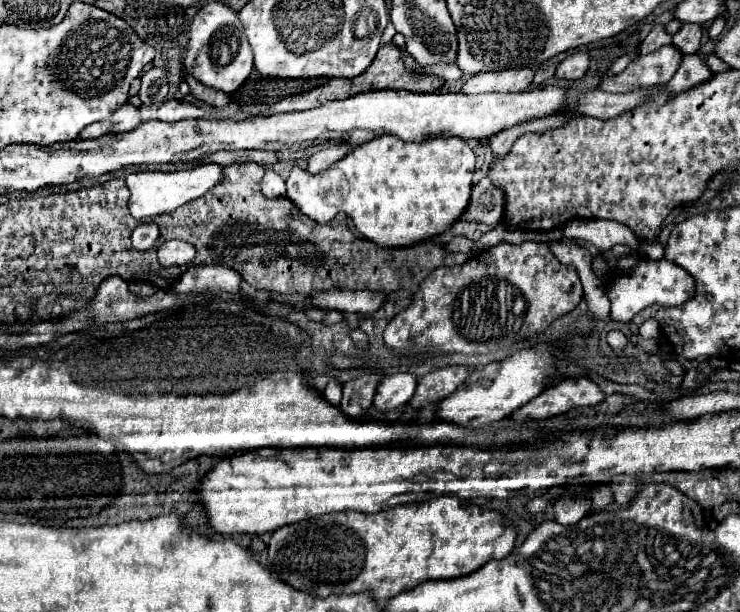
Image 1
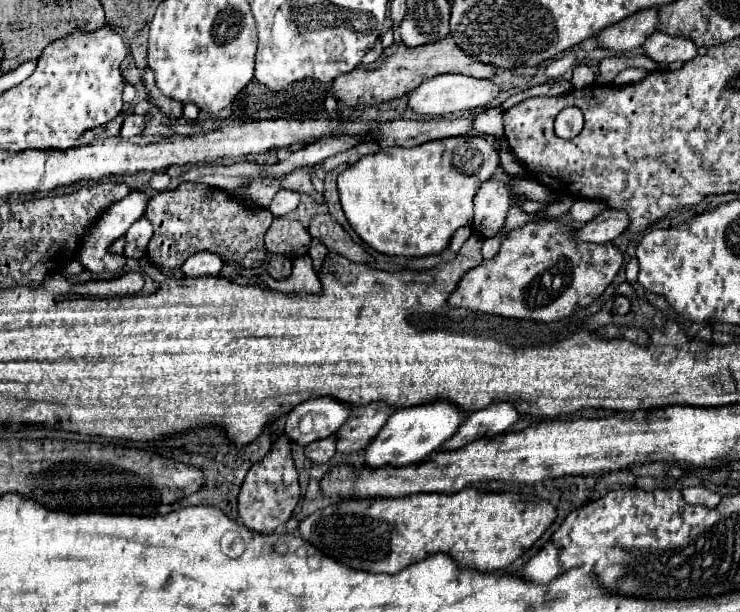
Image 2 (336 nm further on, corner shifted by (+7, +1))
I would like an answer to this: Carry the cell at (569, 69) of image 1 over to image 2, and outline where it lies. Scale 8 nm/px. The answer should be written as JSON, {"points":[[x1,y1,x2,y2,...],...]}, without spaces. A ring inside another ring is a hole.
{"points":[[576,66,570,82,574,88,586,88,586,86,592,86,594,80,596,80,596,74,590,66]]}

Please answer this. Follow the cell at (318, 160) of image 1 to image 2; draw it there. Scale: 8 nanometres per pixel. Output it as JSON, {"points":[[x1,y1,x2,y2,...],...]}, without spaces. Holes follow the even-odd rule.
{"points":[[278,192,278,194,274,196,274,200,270,202,268,210,270,210,276,218,280,218,280,216,292,212,292,210,298,206,298,202,300,202,300,194,296,194,296,192]]}

